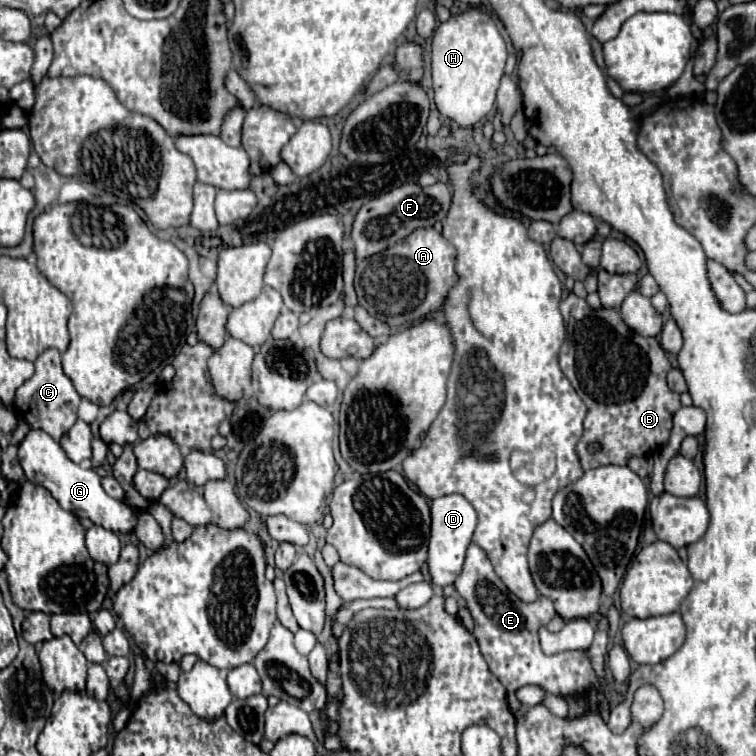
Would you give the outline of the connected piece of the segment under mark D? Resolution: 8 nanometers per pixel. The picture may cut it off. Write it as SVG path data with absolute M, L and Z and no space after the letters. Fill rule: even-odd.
M443 496L431 502L431 540L429 540L429 574L435 586L449 586L461 574L467 546L471 544L473 530L477 526L475 508L463 496Z

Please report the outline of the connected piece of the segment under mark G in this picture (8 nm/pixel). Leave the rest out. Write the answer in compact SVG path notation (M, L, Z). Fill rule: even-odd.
M31 430L27 434L27 438L19 444L19 460L25 470L25 478L33 484L47 488L57 498L63 510L75 514L77 518L89 518L93 524L99 524L113 532L123 532L123 534L133 532L139 512L129 504L107 496L107 492L101 486L99 474L91 468L83 470L79 464L71 462L65 456L63 448L43 430Z

